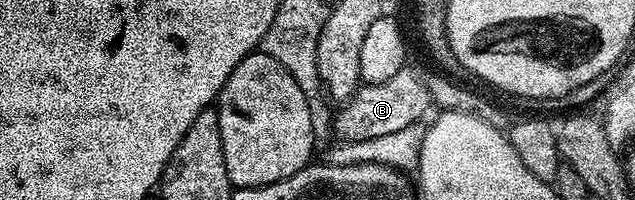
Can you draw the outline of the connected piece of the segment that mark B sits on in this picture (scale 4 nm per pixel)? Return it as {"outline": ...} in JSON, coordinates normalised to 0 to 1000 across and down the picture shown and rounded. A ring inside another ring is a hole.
{"outline":[[[638,345],[620,365],[620,385],[614,385],[614,405],[606,415],[583,415],[562,435],[554,490],[537,530],[542,540],[528,560],[526,655],[537,700],[551,710],[606,680],[608,665],[622,665],[649,615],[663,610],[674,535],[680,530],[680,475],[674,455],[672,410],[666,390],[661,400],[647,345]]]}

